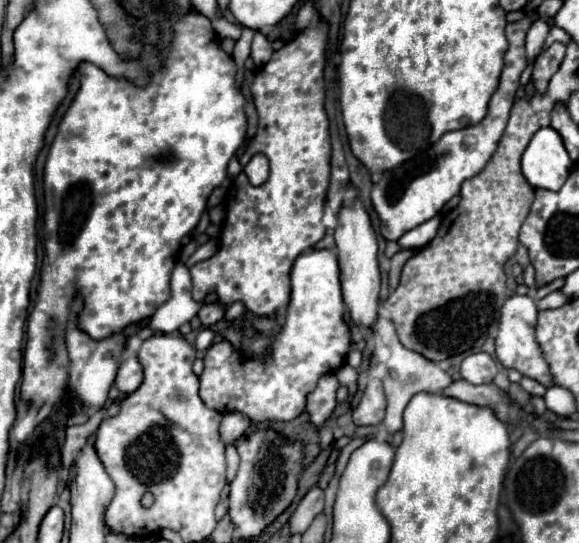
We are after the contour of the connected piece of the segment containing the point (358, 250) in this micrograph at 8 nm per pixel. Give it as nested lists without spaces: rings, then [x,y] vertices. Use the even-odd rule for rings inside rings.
[[[356,200],[352,208],[344,206],[340,210],[334,238],[336,238],[336,248],[338,248],[342,296],[350,312],[350,318],[356,326],[374,328],[378,320],[378,294],[380,294],[380,272],[378,272],[378,262],[376,262],[378,242],[376,242],[376,234],[374,234],[370,216],[364,210],[360,200]]]

